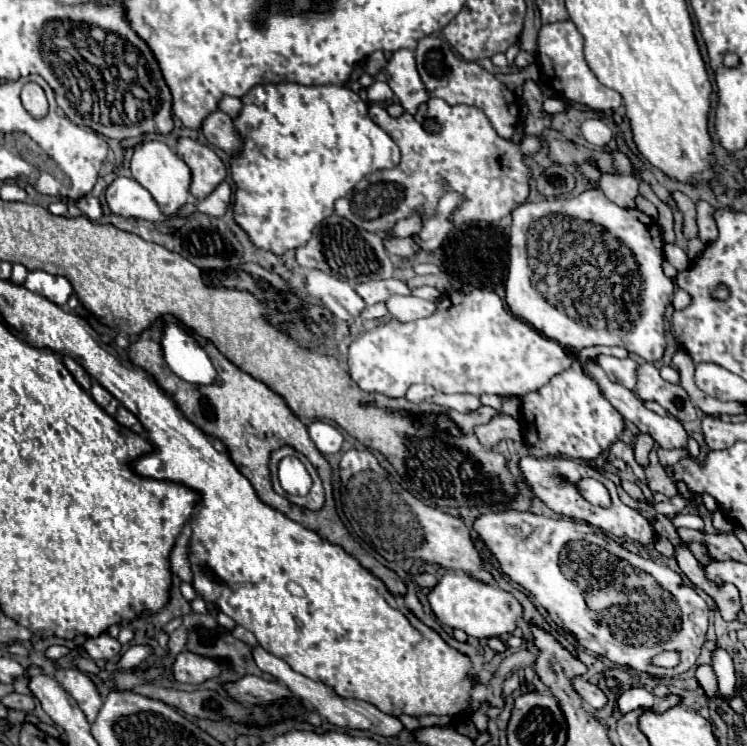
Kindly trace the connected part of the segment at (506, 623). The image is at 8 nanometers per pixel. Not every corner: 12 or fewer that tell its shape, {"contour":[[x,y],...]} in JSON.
{"contour":[[462,571],[428,593],[438,621],[478,639],[516,629],[520,603]]}

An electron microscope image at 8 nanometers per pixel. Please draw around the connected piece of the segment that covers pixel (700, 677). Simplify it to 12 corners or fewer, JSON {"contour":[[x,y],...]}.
{"contour":[[710,665],[696,667],[706,697],[718,697],[718,679]]}

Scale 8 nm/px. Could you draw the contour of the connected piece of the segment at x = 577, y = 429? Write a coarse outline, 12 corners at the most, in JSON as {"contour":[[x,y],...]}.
{"contour":[[582,363],[522,397],[532,457],[594,461],[624,419]]}

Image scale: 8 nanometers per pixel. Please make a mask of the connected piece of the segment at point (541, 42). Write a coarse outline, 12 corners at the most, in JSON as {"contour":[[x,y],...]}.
{"contour":[[572,21],[542,25],[538,57],[566,101],[596,111],[622,105],[586,65]]}

